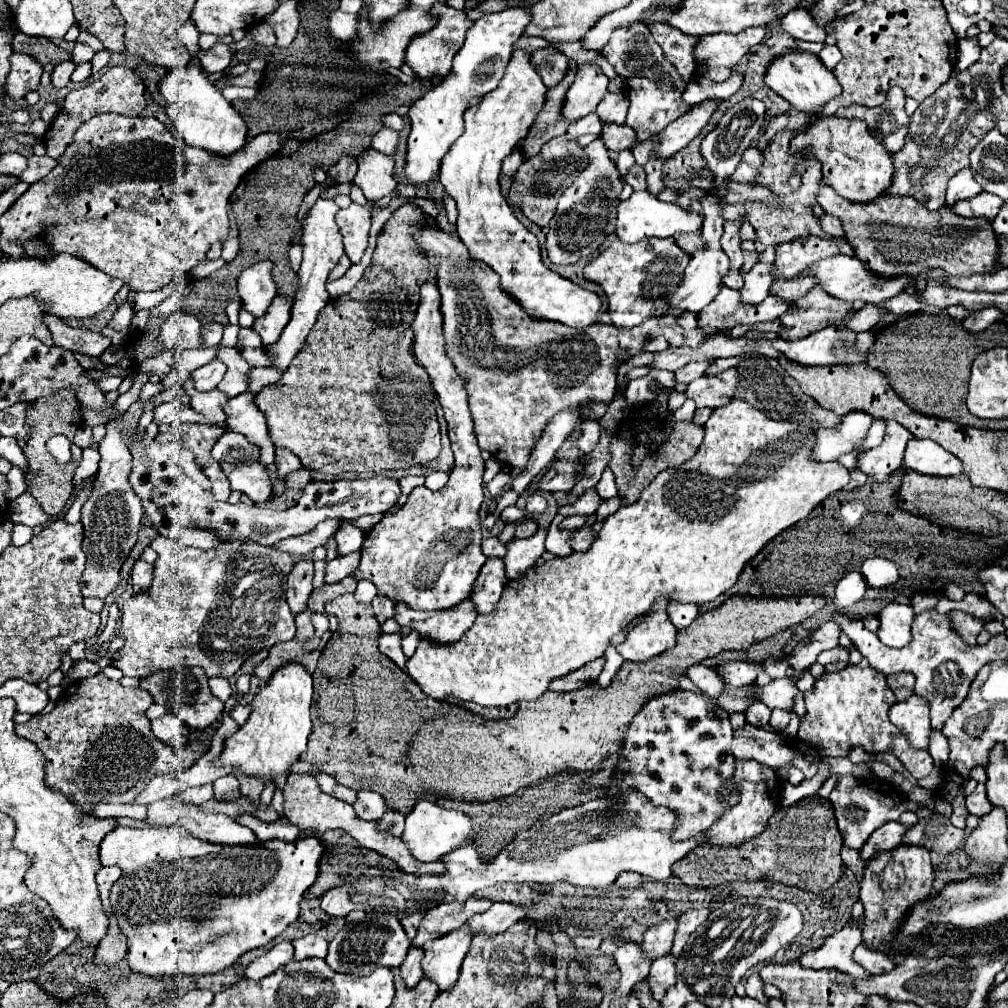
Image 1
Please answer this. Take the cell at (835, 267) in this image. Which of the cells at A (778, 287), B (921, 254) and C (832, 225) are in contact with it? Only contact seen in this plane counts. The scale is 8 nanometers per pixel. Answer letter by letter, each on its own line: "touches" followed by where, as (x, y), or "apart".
A: touches (809, 277)
B: touches (881, 276)
C: apart

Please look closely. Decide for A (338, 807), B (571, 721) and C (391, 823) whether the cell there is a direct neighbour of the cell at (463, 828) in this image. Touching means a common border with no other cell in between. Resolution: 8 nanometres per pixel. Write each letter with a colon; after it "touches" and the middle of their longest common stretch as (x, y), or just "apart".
A: touches (413, 855)
B: touches (412, 809)
C: touches (403, 828)

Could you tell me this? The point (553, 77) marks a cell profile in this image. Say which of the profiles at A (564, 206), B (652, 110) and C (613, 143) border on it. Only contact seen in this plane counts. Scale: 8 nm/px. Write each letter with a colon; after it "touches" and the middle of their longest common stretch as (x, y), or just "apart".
A: apart
B: apart
C: apart

